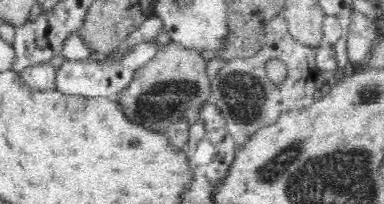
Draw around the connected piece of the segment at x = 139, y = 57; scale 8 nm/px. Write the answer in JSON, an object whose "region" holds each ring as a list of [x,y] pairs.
{"region":[[[155,39],[151,41],[141,41],[137,45],[129,47],[121,59],[113,59],[113,61],[104,61],[99,59],[97,62],[83,59],[65,61],[56,70],[56,89],[65,95],[73,97],[99,97],[107,96],[111,100],[116,99],[118,93],[130,84],[131,77],[134,76],[135,69],[139,69],[145,65],[157,53],[157,43]]]}

